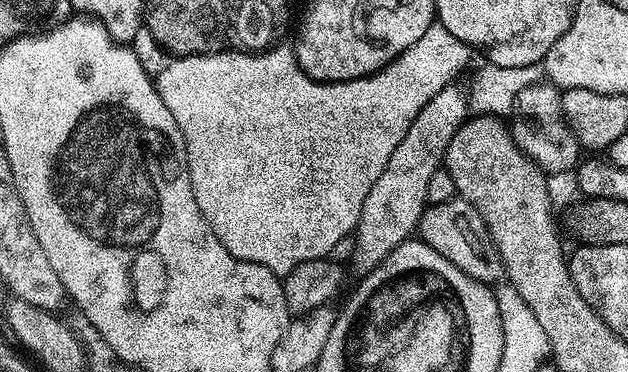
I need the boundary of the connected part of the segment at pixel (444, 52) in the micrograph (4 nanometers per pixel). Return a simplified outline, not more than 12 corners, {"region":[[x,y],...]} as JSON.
{"region":[[285,44],[131,48],[195,204],[278,276],[328,259],[471,47],[316,82]]}

